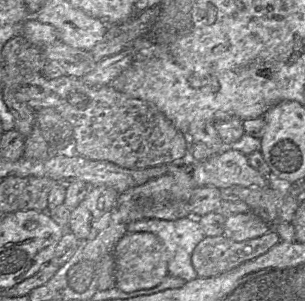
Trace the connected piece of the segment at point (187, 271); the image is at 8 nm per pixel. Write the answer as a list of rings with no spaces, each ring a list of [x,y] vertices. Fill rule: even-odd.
[[[197,218],[140,220],[131,223],[127,232],[149,232],[161,239],[168,252],[168,275],[182,278],[186,282],[198,278],[191,257],[195,247],[206,236]]]

